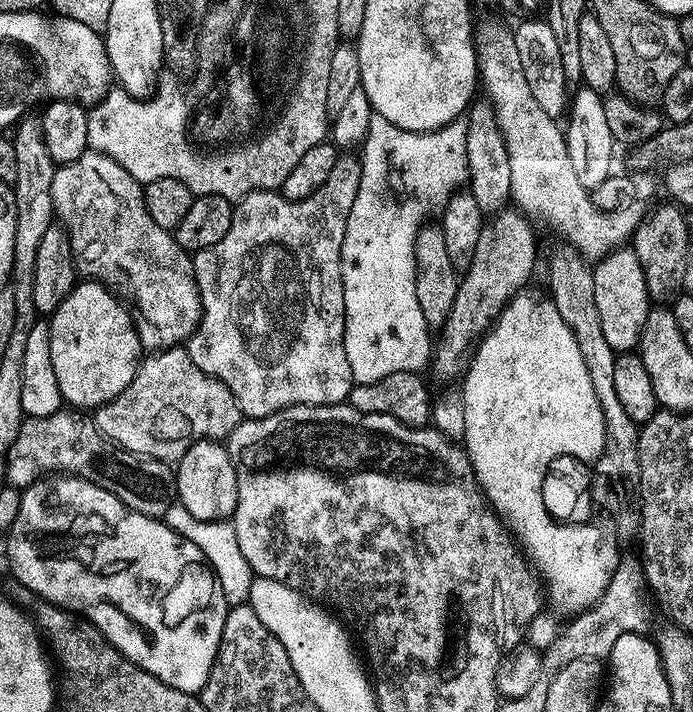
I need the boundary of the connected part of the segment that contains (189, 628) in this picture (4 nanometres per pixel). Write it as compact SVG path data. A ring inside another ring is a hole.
M60 474L55 478L41 478L21 491L18 518L14 518L11 528L7 529L6 536L8 536L8 560L12 563L13 574L16 575L13 576L15 583L26 586L33 597L36 595L49 600L57 609L69 608L72 612L81 612L89 620L87 623L97 628L127 660L134 662L142 670L154 674L158 682L166 682L166 686L174 686L174 690L193 694L203 693L206 682L210 678L210 670L216 661L222 638L222 626L226 626L226 614L230 605L218 590L216 575L212 573L212 568L204 559L202 550L198 550L194 542L182 538L172 527L164 523L163 519L147 516L126 507L119 498L110 494L110 490L102 490L102 486L67 474ZM111 607L116 608L120 616L108 616L112 612Z

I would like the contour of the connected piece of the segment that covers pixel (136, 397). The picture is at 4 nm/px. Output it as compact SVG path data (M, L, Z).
M187 347L165 348L163 352L145 355L134 374L130 386L108 404L95 409L96 429L109 440L139 456L149 456L165 462L179 462L182 454L200 440L223 441L239 426L242 413L234 394L221 380L198 370L190 358Z

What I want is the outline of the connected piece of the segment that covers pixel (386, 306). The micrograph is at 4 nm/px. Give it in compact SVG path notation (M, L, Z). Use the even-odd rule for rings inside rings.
M373 114L370 118L368 134L364 137L362 151L364 156L359 157L360 181L358 182L358 194L354 194L354 206L350 206L350 214L346 218L346 234L342 238L342 254L340 255L340 269L342 270L342 286L344 287L344 345L346 346L346 358L350 362L350 374L357 384L366 382L378 382L378 378L386 378L386 374L398 374L399 372L423 373L429 367L434 355L434 340L430 337L430 329L426 326L426 318L422 318L422 310L418 306L418 294L416 293L416 254L414 244L420 234L420 229L429 223L428 215L439 213L444 204L461 191L468 183L468 159L466 158L466 130L467 123L457 118L449 124L434 130L433 132L411 132L402 130L386 118Z

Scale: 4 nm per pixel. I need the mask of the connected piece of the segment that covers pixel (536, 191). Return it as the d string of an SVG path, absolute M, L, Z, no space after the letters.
M484 20L474 28L474 64L478 69L478 80L485 92L487 103L491 104L496 115L496 124L500 127L502 138L506 142L506 154L510 158L510 190L511 203L528 217L529 221L541 220L552 232L565 236L570 243L576 244L581 257L595 262L608 255L614 246L631 241L636 228L646 216L637 206L619 208L613 212L603 212L594 206L589 189L578 182L578 174L574 174L574 166L568 157L568 141L563 127L558 125L557 117L546 114L542 106L538 106L538 98L530 90L530 82L526 82L526 70L522 66L522 57L518 55L516 38L511 27L499 24L496 20Z

